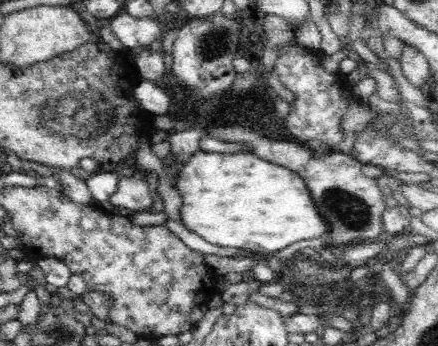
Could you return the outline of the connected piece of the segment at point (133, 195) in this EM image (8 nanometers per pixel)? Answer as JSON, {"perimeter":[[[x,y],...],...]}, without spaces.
{"perimeter":[[[139,171],[130,178],[119,175],[118,178],[120,180],[117,182],[117,190],[109,198],[108,204],[129,208],[133,213],[153,210],[153,197],[151,197],[148,183]]]}

